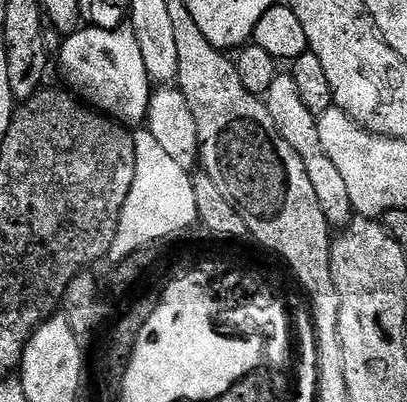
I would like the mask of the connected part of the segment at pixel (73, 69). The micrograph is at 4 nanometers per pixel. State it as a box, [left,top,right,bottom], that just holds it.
[59,27,151,127]

